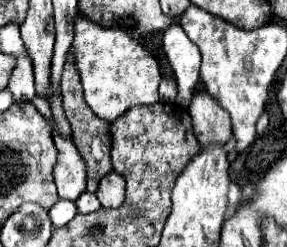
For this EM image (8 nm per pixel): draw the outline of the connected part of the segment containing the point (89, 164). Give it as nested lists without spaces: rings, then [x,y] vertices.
[[[70,53],[70,57],[66,59],[64,65],[64,73],[62,73],[62,105],[64,105],[64,113],[70,121],[72,127],[72,139],[74,145],[78,147],[80,155],[86,161],[86,177],[88,177],[88,193],[96,193],[98,183],[104,175],[108,175],[112,171],[112,159],[110,159],[110,123],[104,123],[104,119],[98,119],[98,115],[92,115],[92,109],[86,105],[84,101],[84,93],[82,93],[82,83],[80,83],[80,75],[76,71],[74,65],[74,55]]]

